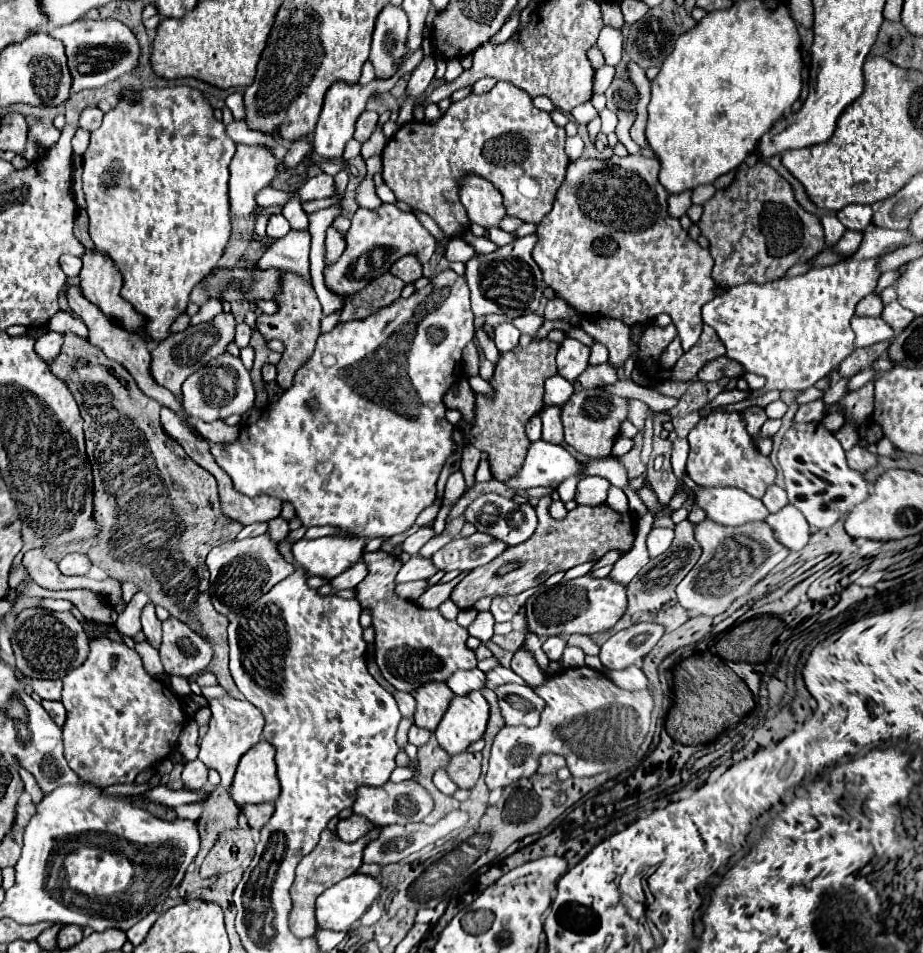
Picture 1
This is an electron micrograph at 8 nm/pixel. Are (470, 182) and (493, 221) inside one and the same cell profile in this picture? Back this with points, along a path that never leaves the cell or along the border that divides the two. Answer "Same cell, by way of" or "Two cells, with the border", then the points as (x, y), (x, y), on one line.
Same cell, by way of (486, 186)

